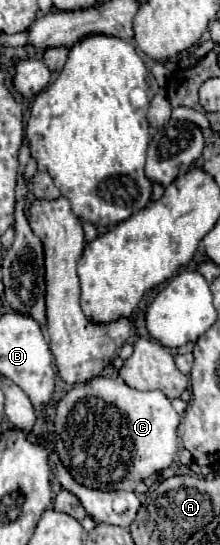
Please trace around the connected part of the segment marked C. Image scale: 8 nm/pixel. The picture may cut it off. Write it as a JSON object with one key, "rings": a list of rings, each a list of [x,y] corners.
{"rings":[[[98,376],[84,384],[76,384],[58,402],[56,418],[54,418],[56,452],[62,464],[72,474],[72,478],[88,488],[134,490],[138,482],[150,478],[152,474],[172,464],[178,448],[178,424],[180,424],[178,412],[172,408],[170,400],[160,390],[140,392],[136,388],[130,388],[122,380]]]}

